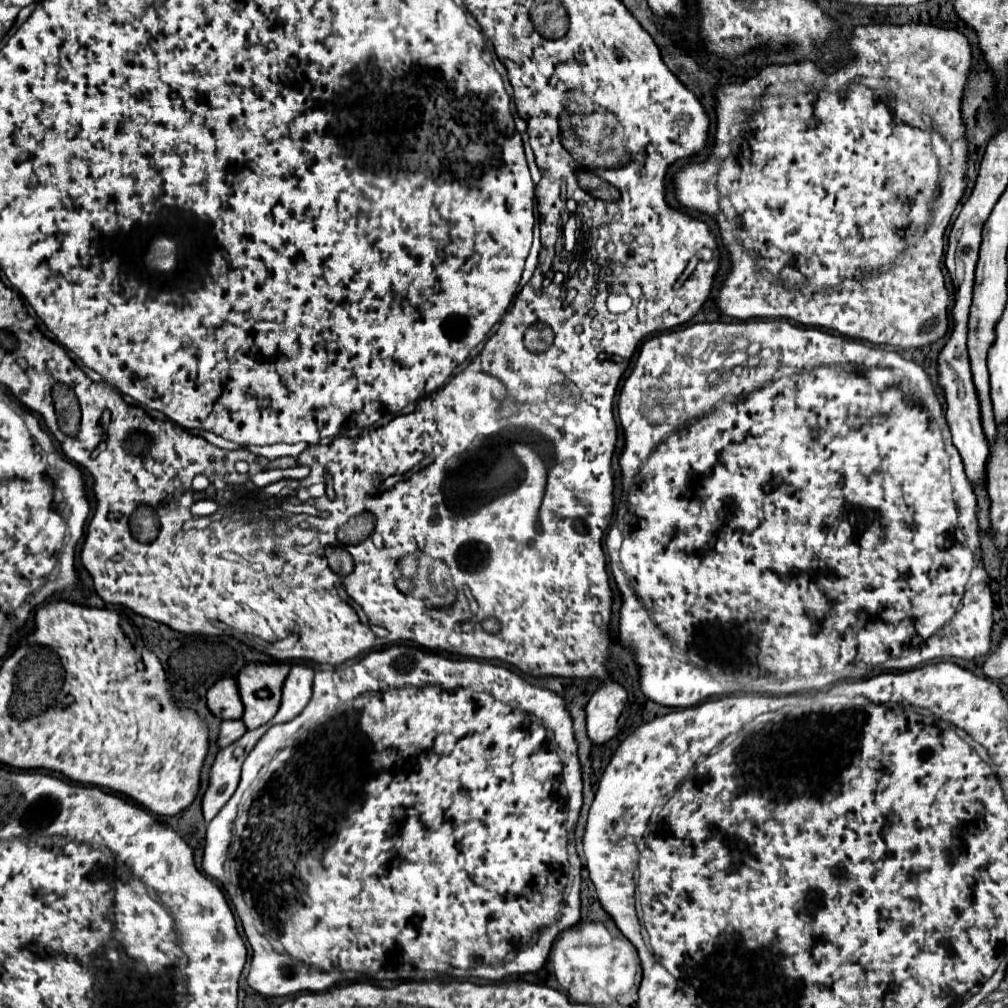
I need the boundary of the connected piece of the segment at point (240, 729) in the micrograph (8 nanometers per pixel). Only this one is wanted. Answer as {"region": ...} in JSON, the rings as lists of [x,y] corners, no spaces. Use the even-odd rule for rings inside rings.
{"region":[[[223,721],[221,727],[219,727],[219,737],[217,737],[217,745],[219,747],[227,747],[231,745],[233,741],[237,741],[243,733],[245,733],[245,725],[243,721]]]}

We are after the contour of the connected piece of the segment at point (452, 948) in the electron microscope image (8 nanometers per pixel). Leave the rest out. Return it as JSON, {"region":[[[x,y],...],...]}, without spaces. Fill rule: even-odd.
{"region":[[[391,645],[379,651],[371,651],[369,655],[349,665],[317,671],[313,679],[313,695],[303,713],[289,723],[273,725],[263,735],[263,739],[257,741],[257,745],[245,757],[241,781],[235,795],[207,825],[203,855],[205,873],[223,885],[227,897],[233,901],[235,911],[243,921],[247,941],[253,947],[247,981],[257,993],[265,997],[283,997],[297,991],[325,991],[333,985],[331,977],[319,975],[333,971],[379,973],[387,969],[387,979],[439,979],[447,977],[447,971],[455,967],[473,969],[467,973],[467,977],[503,981],[517,973],[541,969],[559,931],[579,923],[581,869],[575,869],[569,863],[567,887],[563,885],[563,875],[567,869],[565,807],[567,827],[575,827],[579,809],[583,805],[583,781],[581,765],[577,759],[577,743],[571,729],[571,715],[559,695],[535,687],[519,673],[493,663],[477,659],[451,659],[443,653],[431,653],[411,645]],[[233,831],[237,831],[237,835],[249,837],[239,841],[235,857],[229,859]]]}

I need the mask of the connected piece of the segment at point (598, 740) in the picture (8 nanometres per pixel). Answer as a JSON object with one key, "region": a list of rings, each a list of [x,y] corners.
{"region":[[[613,679],[601,683],[601,687],[593,693],[585,707],[587,735],[595,747],[605,745],[619,733],[625,709],[627,709],[625,689]]]}

